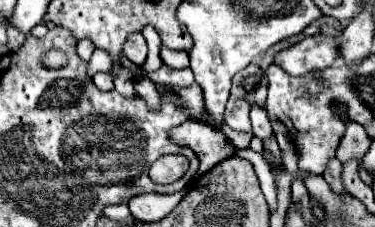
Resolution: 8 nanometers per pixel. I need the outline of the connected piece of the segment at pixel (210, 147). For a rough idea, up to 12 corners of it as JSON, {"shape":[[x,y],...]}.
{"shape":[[201,121],[171,129],[179,147],[199,157],[197,181],[239,149],[221,129]]}

